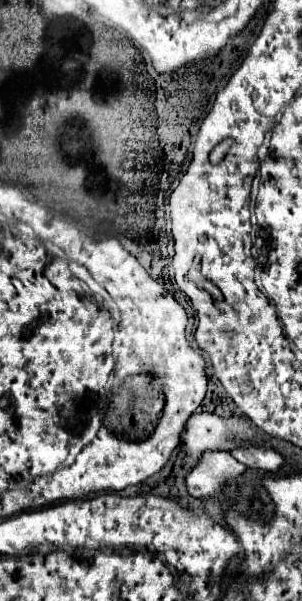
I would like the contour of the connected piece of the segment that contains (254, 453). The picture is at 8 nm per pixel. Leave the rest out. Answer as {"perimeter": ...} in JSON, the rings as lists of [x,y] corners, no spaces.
{"perimeter":[[[236,448],[230,452],[238,462],[246,464],[248,468],[260,470],[260,472],[278,472],[284,468],[286,460],[276,452],[276,450],[266,450],[266,448]]]}

